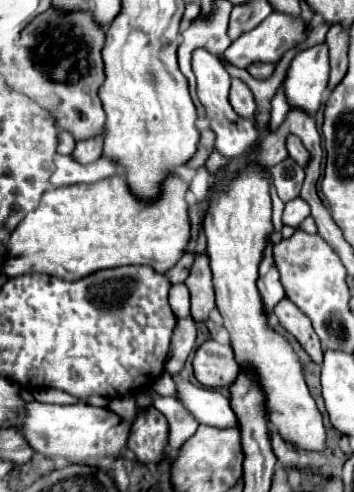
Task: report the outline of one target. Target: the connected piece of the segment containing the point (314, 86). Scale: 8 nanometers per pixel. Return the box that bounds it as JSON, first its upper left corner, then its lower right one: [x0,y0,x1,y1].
[283,44,329,116]

